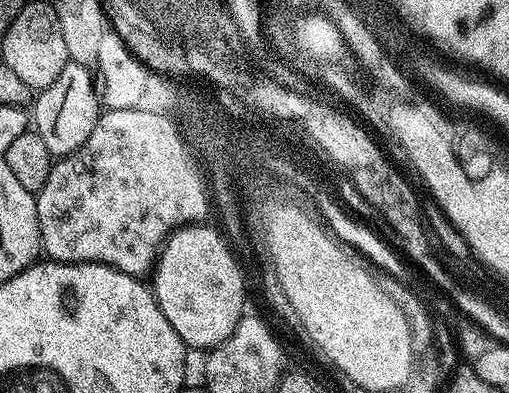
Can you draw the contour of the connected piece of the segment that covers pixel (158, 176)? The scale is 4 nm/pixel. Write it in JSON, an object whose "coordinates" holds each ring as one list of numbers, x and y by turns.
{"coordinates":[[143,106,134,109,118,109,117,111,105,110,100,119,94,125,90,137,74,153,57,158,50,169,50,177,46,177,46,185,42,185,40,191,35,192,36,216,38,217,38,229,40,230,40,245,43,254,49,260,58,263,105,263,107,267,113,267,127,275,144,277,153,268,158,257,158,250,163,246,165,239,173,231,189,225,200,225,205,222,210,209,210,188,206,182,206,175,200,172,194,156,188,152,189,144,186,142,182,131,179,131,170,120,156,111,144,111]]}

